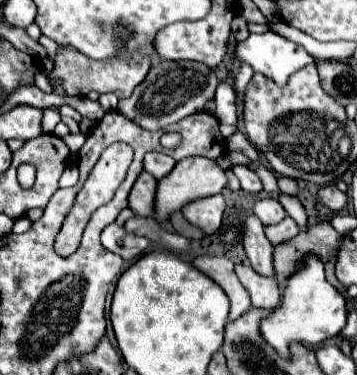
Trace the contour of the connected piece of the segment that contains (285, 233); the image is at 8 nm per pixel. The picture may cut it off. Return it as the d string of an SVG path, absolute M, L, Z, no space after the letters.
M285 217L277 225L267 225L265 227L265 235L273 245L279 245L279 243L285 243L285 241L293 239L297 233L299 233L299 227L291 217Z

